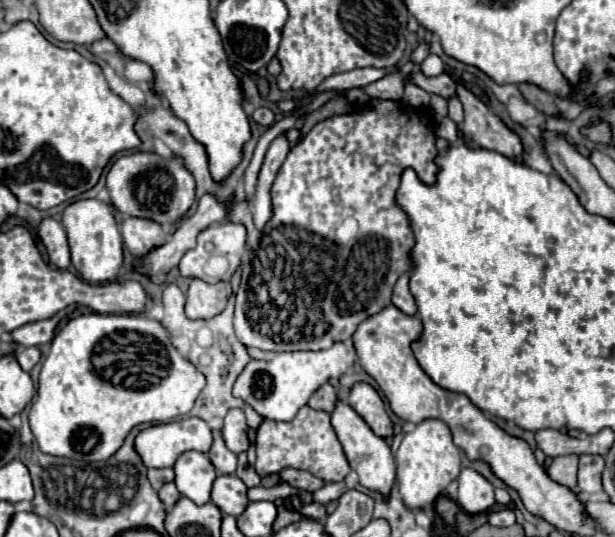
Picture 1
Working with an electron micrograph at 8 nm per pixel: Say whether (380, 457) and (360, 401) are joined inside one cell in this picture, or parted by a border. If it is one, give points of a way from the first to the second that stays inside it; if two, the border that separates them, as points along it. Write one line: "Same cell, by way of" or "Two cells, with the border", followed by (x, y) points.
Two cells, with the border (347, 402), (366, 421), (366, 424), (372, 429), (374, 434), (389, 440)

